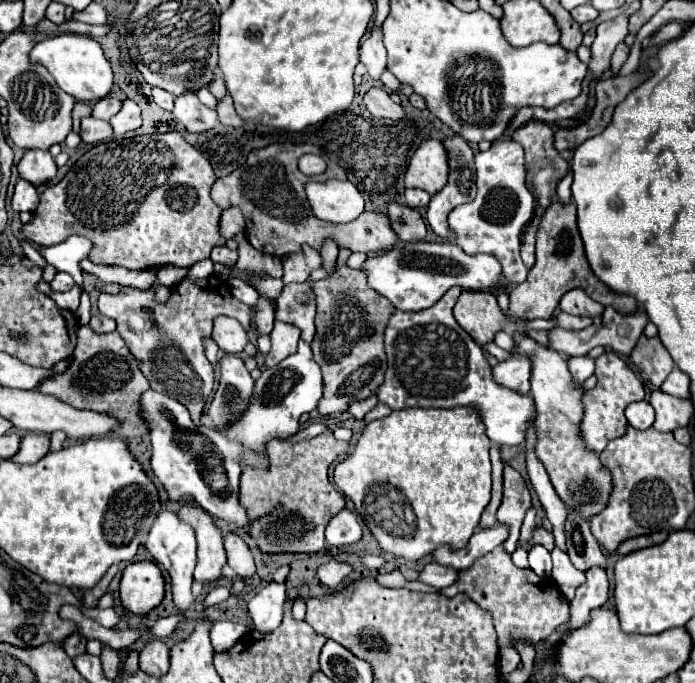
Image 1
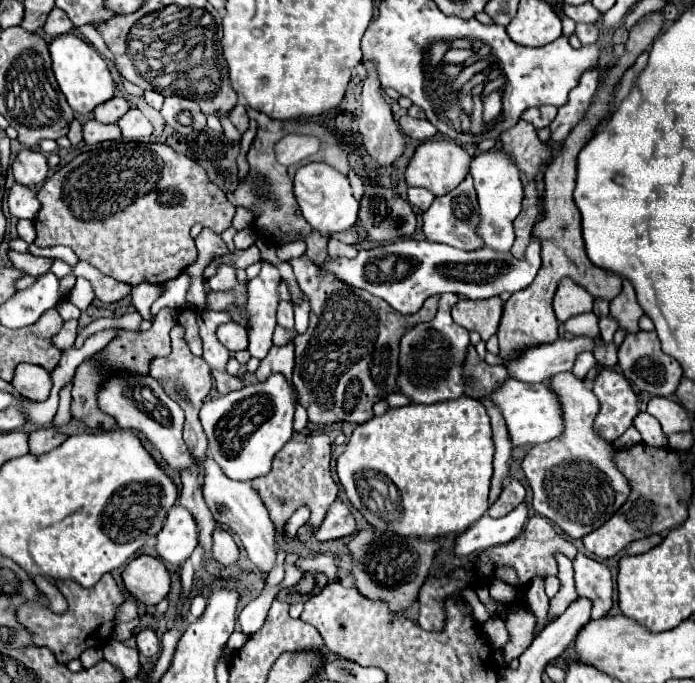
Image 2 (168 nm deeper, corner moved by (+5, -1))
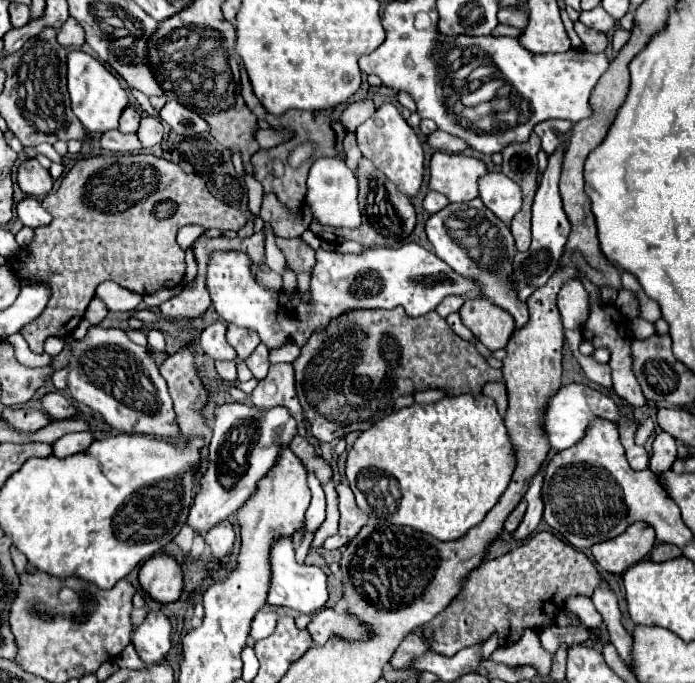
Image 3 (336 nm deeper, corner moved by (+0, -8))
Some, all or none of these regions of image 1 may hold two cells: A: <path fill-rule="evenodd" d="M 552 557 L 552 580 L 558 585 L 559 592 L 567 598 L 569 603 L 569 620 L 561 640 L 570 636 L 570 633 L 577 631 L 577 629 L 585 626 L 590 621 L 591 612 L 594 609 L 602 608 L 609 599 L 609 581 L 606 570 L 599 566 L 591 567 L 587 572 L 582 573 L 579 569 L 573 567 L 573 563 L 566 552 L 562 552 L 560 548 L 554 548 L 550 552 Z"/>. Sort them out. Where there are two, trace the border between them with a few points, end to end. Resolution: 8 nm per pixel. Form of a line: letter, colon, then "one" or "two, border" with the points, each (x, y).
A: two, border (585, 573), (584, 581), (576, 588), (570, 601)

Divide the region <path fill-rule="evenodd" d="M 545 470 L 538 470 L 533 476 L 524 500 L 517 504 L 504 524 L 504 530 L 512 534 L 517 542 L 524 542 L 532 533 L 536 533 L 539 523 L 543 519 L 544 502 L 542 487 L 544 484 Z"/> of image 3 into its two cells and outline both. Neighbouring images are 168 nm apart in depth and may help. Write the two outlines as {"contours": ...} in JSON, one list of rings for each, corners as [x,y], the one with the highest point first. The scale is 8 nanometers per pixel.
{"contours":[[[[538,470],[536,476],[533,476],[531,479],[529,489],[524,496],[524,500],[527,503],[527,511],[517,530],[511,532],[514,541],[526,541],[528,536],[536,533],[536,529],[543,519],[544,502],[542,499],[542,487],[544,484],[544,476],[545,470]]],[[[521,500],[521,503],[517,504],[515,510],[511,512],[504,524],[504,530],[514,532],[517,530],[519,524],[523,521],[524,514],[527,511],[526,500]]]]}

